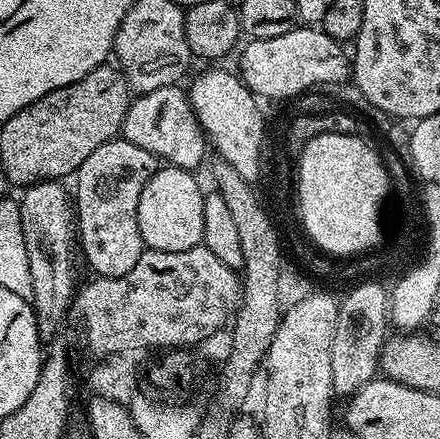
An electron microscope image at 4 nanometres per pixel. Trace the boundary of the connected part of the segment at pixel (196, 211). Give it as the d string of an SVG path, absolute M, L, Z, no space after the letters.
M173 166L159 167L158 171L148 178L144 190L140 194L138 203L138 225L142 242L146 248L156 250L188 250L192 246L202 243L204 234L204 188L198 185L198 180L193 171Z

